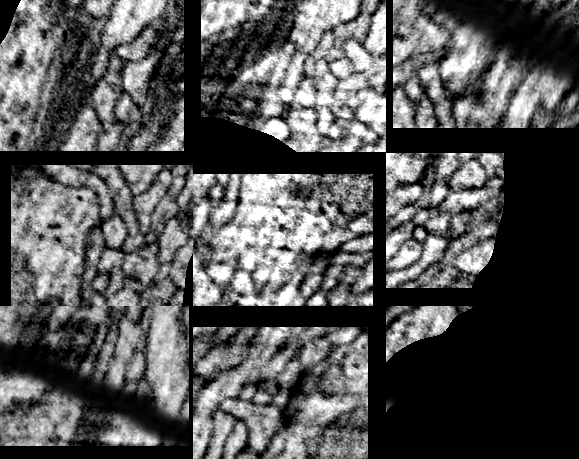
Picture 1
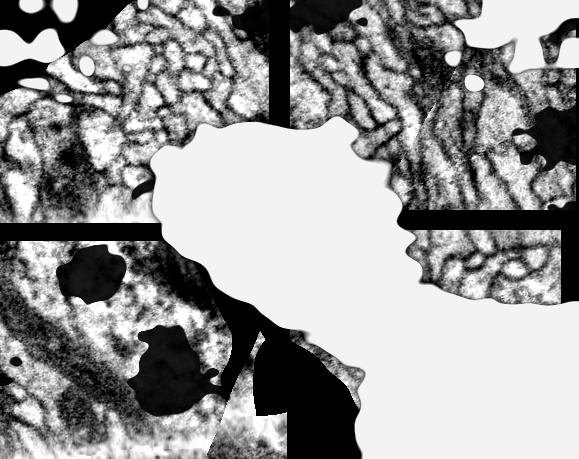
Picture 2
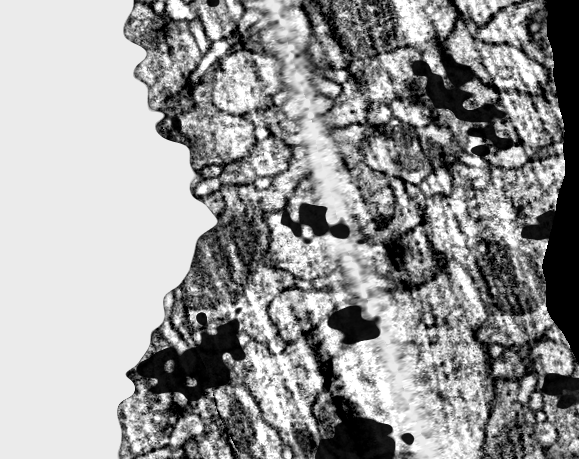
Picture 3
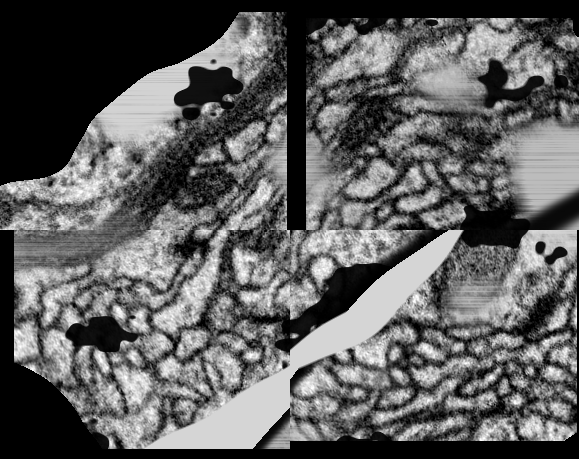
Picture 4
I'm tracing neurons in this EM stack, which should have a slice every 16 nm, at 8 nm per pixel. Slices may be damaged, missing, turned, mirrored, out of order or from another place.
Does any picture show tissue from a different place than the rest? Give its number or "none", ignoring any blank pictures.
3

